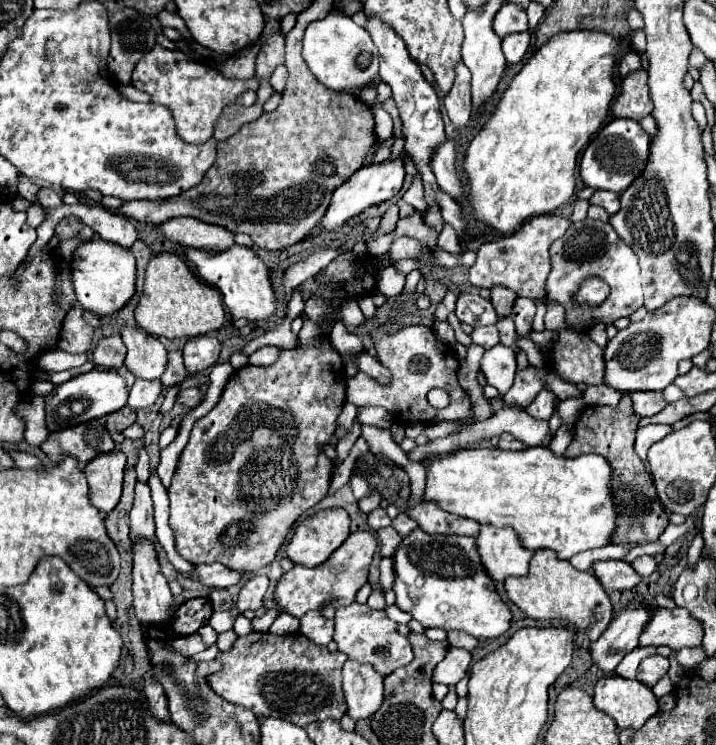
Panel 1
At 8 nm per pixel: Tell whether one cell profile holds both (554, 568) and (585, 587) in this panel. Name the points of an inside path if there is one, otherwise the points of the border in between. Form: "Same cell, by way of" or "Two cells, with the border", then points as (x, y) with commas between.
Same cell, by way of (567, 585)

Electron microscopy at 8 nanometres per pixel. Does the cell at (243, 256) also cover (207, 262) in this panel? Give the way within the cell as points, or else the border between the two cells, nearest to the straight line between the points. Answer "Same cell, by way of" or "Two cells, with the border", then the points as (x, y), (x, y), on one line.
Same cell, by way of (228, 264)

